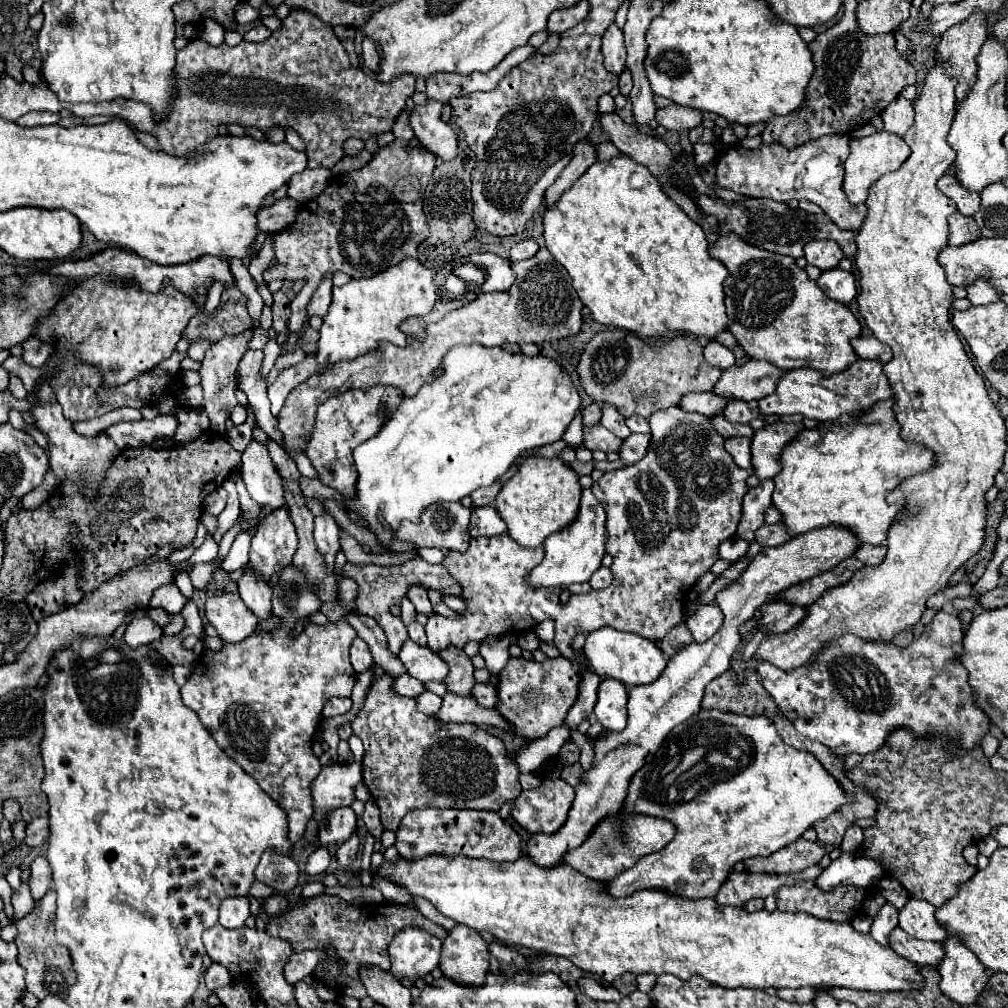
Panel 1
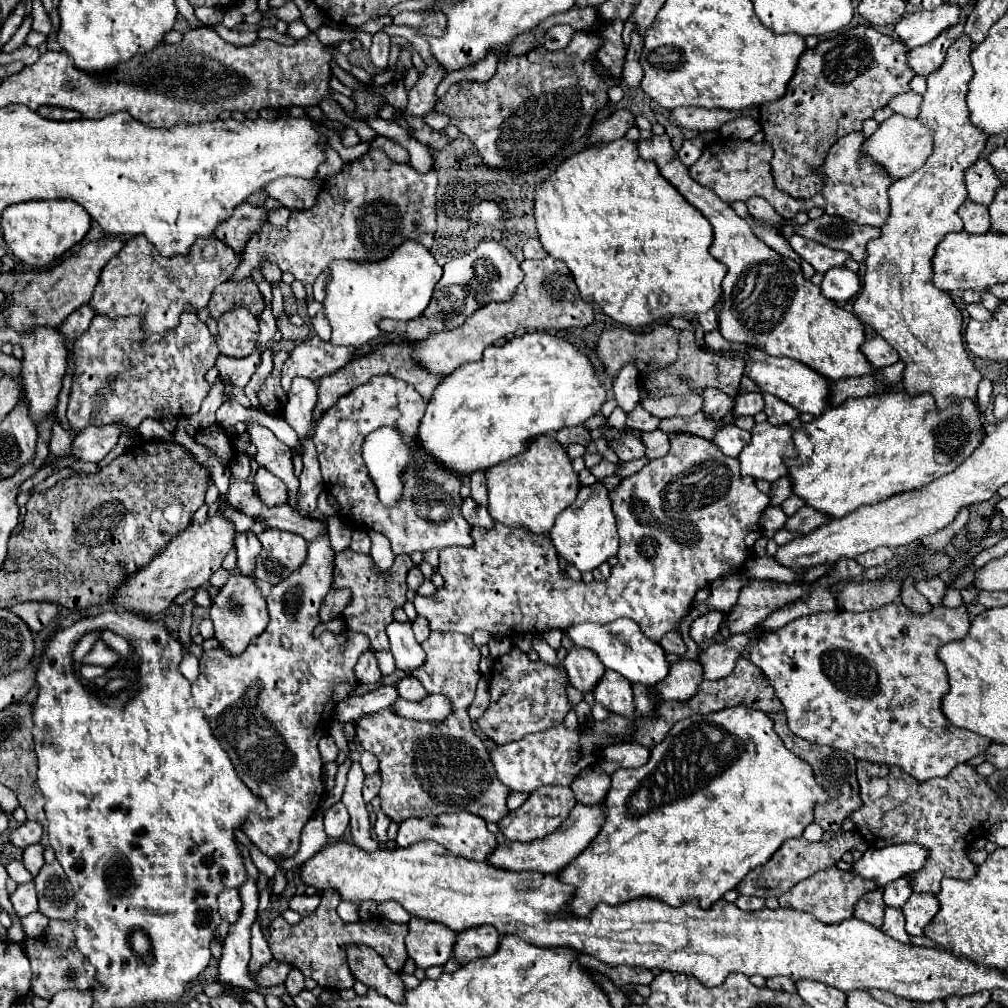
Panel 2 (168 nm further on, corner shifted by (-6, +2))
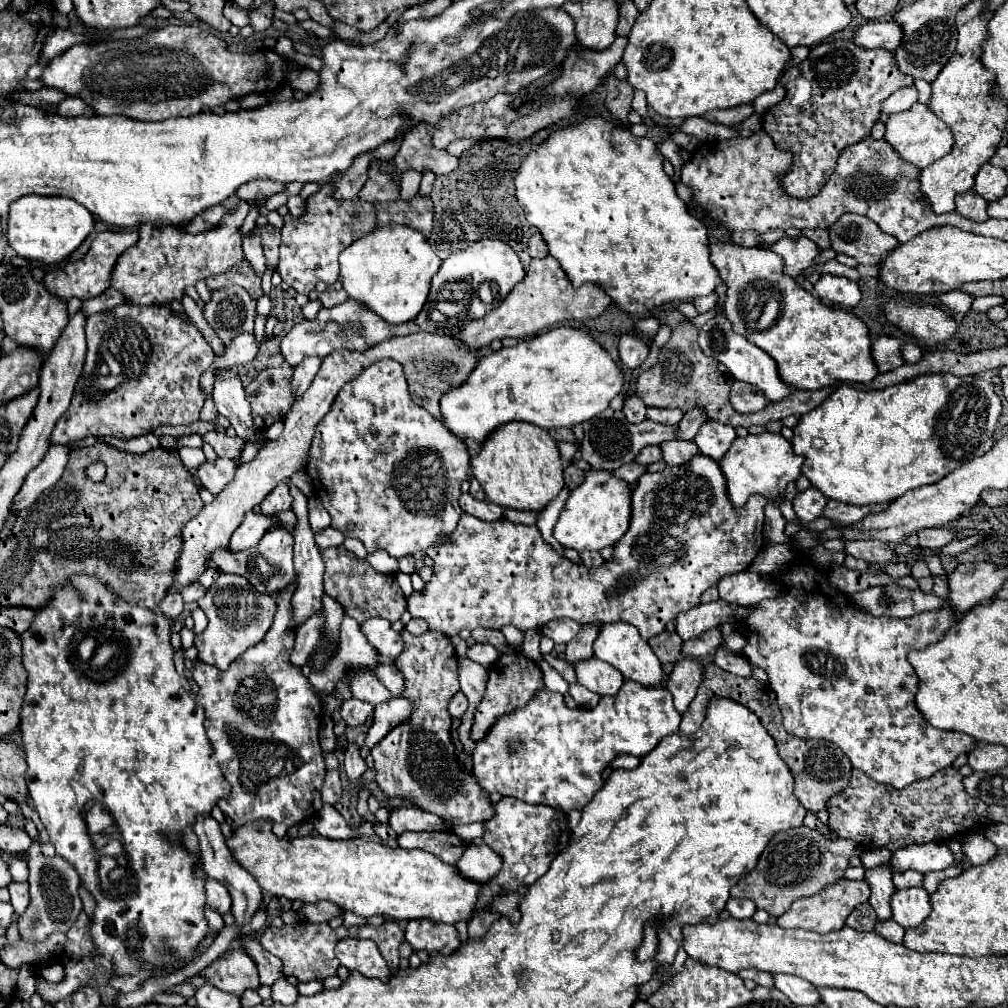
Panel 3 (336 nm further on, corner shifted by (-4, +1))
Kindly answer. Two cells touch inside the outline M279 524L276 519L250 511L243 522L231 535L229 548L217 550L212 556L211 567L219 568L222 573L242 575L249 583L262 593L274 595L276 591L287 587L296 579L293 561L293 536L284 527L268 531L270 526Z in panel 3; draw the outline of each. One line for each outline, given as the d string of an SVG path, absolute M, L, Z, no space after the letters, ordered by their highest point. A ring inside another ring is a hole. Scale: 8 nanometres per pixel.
M259 510L250 511L243 518L241 525L231 535L229 548L232 554L242 554L242 551L257 547L263 535L274 524L279 524L279 521L261 514Z
M284 527L268 531L263 535L257 547L242 551L242 554L232 554L230 548L217 550L212 556L211 567L219 568L222 573L242 575L249 583L262 593L274 595L276 591L287 587L296 579L293 561L293 536Z

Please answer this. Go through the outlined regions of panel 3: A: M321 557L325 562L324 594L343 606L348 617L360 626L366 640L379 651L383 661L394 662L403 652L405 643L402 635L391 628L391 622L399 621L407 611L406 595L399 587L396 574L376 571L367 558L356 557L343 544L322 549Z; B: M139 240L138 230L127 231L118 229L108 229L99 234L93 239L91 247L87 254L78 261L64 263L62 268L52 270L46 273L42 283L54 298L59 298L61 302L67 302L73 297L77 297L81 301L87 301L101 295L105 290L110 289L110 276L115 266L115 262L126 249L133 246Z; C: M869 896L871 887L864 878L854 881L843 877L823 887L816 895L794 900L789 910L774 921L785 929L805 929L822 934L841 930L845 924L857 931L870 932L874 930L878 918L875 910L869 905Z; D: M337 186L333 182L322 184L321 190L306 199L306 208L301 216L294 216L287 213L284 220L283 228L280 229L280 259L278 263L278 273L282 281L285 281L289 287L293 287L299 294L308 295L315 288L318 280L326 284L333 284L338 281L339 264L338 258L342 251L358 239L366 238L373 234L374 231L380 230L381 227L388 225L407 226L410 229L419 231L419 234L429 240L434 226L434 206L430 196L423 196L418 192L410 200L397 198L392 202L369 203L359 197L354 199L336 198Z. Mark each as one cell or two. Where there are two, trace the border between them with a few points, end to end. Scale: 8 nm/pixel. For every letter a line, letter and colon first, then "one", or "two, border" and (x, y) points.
A: two, border (390, 622), (384, 617), (376, 616), (365, 621), (360, 626)
B: one
C: two, border (867, 902), (857, 904), (846, 916), (846, 923)
D: one

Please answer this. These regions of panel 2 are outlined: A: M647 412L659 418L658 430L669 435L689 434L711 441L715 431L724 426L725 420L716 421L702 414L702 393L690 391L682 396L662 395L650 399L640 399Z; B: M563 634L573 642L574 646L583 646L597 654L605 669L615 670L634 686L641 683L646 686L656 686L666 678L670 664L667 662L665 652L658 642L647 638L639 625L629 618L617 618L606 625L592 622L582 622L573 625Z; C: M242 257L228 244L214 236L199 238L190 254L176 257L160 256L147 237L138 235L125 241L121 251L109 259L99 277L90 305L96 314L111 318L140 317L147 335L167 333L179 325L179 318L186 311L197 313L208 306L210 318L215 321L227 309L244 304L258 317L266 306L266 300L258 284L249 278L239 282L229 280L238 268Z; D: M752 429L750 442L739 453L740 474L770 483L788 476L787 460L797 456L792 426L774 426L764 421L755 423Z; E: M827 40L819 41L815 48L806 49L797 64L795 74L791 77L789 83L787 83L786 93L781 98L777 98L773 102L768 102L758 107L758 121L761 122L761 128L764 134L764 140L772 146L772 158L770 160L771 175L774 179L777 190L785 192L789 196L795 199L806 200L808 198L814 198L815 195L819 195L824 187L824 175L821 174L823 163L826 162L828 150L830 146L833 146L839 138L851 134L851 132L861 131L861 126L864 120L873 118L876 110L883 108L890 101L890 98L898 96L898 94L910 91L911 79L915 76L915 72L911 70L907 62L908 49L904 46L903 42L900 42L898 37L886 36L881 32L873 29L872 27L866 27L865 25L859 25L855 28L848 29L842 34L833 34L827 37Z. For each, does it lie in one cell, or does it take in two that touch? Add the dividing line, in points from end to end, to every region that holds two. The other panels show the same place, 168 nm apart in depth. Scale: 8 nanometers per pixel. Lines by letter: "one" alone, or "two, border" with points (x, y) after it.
A: two, border (701, 411), (699, 410), (687, 416), (679, 415), (660, 420)
B: one
C: two, border (228, 280), (221, 281), (212, 290), (208, 305)
D: one
E: one

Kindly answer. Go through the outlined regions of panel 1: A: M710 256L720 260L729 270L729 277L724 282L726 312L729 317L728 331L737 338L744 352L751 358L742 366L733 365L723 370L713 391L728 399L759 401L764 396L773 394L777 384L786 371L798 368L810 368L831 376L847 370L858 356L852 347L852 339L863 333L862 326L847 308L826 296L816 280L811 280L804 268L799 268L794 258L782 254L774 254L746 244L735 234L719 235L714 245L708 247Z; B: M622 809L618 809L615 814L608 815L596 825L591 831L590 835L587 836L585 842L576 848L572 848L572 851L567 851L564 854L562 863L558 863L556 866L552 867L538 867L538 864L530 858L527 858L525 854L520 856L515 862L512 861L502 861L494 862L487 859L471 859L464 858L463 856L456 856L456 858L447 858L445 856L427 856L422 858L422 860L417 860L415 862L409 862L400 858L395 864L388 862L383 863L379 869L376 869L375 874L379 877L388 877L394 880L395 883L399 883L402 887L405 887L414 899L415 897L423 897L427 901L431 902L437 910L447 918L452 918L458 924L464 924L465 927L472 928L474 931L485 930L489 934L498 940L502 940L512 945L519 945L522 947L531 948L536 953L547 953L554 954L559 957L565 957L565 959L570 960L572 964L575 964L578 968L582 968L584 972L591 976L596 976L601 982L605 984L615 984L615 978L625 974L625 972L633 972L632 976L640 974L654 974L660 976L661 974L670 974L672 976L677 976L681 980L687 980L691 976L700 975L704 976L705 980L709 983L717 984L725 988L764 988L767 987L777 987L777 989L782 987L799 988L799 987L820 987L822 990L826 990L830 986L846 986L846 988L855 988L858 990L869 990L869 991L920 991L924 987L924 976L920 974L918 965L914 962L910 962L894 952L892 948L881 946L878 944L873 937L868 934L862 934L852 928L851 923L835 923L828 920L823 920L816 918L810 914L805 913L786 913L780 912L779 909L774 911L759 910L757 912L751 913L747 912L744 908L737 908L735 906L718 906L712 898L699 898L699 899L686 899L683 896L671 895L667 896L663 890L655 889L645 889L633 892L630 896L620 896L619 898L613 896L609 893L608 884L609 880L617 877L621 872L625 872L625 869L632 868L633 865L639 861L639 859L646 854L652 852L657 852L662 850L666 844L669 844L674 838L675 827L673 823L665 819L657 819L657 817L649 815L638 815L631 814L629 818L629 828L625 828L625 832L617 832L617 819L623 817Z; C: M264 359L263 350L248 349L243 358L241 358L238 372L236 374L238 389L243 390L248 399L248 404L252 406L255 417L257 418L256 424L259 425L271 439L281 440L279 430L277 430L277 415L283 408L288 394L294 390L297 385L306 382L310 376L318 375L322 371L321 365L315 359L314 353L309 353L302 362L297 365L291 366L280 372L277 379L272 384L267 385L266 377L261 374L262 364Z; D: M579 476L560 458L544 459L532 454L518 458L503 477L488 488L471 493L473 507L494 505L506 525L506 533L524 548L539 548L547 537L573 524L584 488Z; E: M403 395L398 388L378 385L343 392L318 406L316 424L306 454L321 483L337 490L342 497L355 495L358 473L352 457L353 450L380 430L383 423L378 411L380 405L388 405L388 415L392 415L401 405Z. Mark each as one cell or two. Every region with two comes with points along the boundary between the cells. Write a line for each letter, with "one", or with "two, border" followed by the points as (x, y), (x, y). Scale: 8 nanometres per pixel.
A: two, border (751, 358), (764, 359), (785, 371)
B: two, border (562, 862), (564, 861), (583, 874), (605, 883)
C: two, border (268, 385), (269, 410), (276, 417)
D: two, border (517, 462), (517, 469), (500, 488), (493, 502), (494, 504)
E: one

